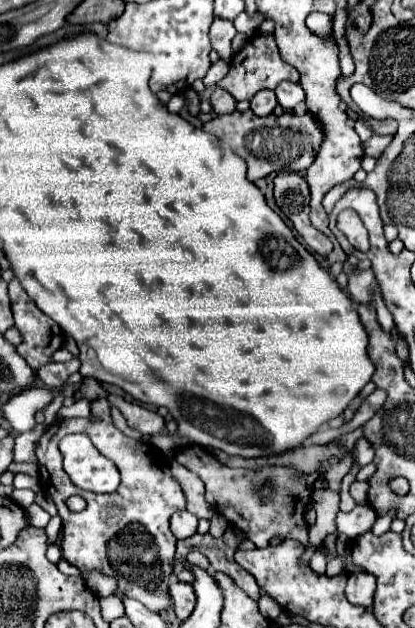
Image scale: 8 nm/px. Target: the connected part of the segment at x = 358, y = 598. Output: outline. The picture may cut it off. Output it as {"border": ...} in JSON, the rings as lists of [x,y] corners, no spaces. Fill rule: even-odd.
{"border":[[[353,570],[349,574],[345,596],[351,604],[371,606],[373,592],[375,592],[375,576],[371,576],[369,572],[363,572],[363,570]]]}

